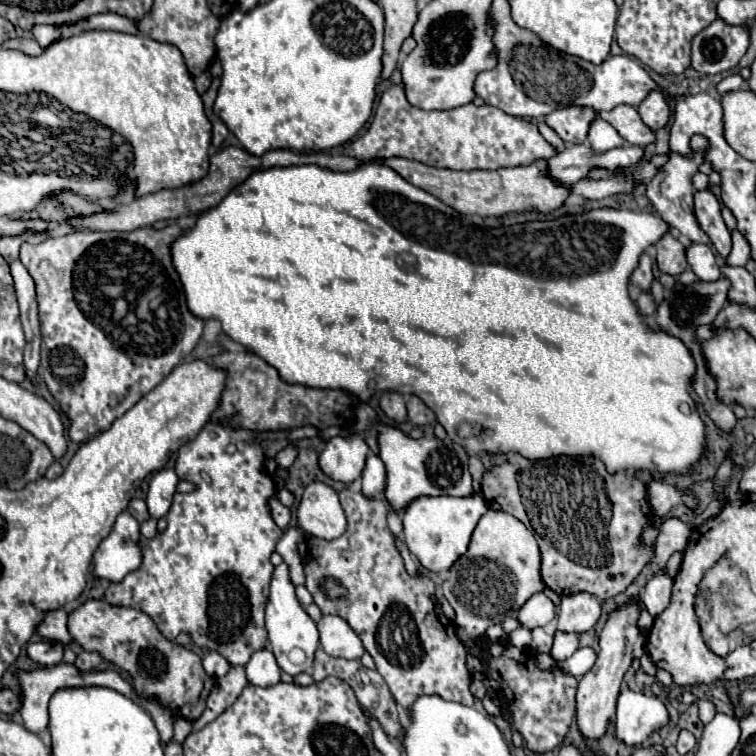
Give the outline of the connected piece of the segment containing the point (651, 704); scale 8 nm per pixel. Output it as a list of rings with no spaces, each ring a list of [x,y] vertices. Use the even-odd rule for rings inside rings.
[[[629,687],[621,689],[621,703],[617,703],[615,733],[627,745],[643,743],[653,731],[669,723],[665,703],[655,695],[645,695]]]

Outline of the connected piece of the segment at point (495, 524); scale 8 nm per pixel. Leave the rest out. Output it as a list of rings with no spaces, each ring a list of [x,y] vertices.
[[[489,509],[477,523],[469,549],[449,569],[443,581],[443,595],[455,609],[457,635],[465,643],[481,637],[487,627],[503,623],[505,617],[517,615],[525,601],[545,589],[539,575],[541,553],[533,533],[513,515]]]

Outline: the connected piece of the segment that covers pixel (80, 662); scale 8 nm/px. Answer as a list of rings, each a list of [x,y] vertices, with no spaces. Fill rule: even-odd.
[[[81,651],[77,655],[77,661],[75,661],[75,667],[81,669],[81,671],[91,671],[91,669],[97,669],[97,665],[103,661],[103,657],[97,653],[97,651]]]

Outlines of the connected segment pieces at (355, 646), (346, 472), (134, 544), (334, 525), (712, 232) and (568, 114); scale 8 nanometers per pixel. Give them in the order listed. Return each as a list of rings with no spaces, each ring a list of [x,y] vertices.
[[[323,615],[317,623],[321,635],[321,647],[331,657],[343,659],[361,659],[365,647],[359,635],[349,627],[349,623],[337,615]]]
[[[357,433],[347,437],[331,437],[319,453],[319,469],[331,479],[347,485],[361,477],[367,451],[367,443]]]
[[[123,511],[111,533],[99,543],[95,557],[95,577],[107,581],[121,581],[127,573],[139,569],[141,551],[139,551],[139,521]]]
[[[321,481],[307,485],[297,509],[297,519],[307,535],[321,539],[337,539],[347,529],[337,491]]]
[[[709,189],[695,191],[695,215],[701,229],[713,241],[713,247],[727,257],[731,251],[731,233],[721,217],[721,203]]]
[[[561,107],[545,117],[547,125],[567,143],[585,143],[589,127],[597,117],[591,107]]]

